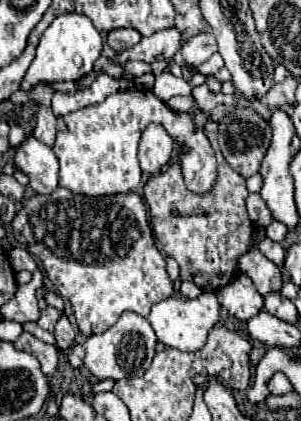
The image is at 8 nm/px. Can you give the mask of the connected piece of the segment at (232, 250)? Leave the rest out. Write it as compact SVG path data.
M208 120L204 132L214 147L218 161L218 177L214 187L204 195L188 191L182 181L180 161L174 159L168 169L152 175L146 181L144 199L148 205L156 243L166 257L178 261L182 281L194 281L200 289L210 285L214 291L218 291L236 277L238 259L254 245L256 225L248 217L244 205L244 199L248 197L246 179L230 169L230 165L226 165L218 149L218 124Z

